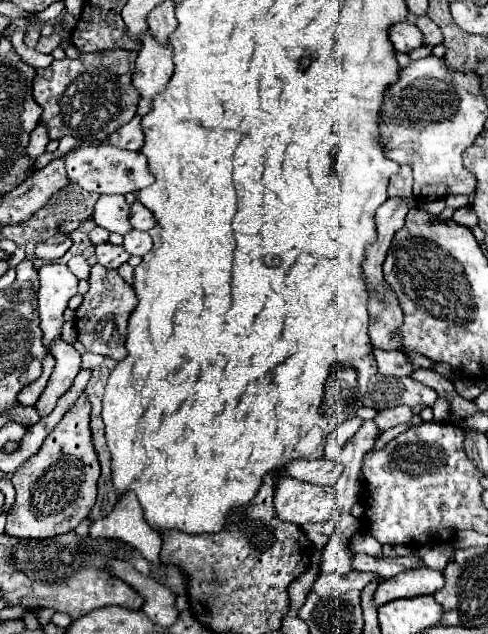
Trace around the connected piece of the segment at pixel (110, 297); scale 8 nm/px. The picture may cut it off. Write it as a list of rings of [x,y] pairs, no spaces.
[[[96,264],[92,266],[90,274],[90,290],[84,294],[82,306],[76,310],[76,328],[78,328],[78,340],[86,346],[88,352],[108,356],[112,360],[124,360],[126,356],[126,326],[132,310],[138,304],[138,298],[134,290],[122,280],[118,272],[104,270],[104,266]]]

